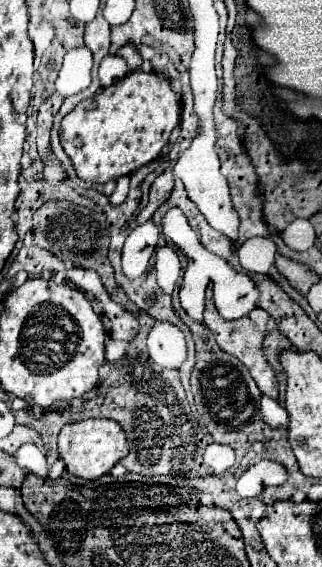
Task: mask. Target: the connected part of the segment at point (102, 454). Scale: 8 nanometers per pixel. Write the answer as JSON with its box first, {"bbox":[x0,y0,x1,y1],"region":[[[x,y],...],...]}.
{"bbox":[58,418,128,480],"region":[[[90,418],[90,420],[82,420],[82,422],[64,426],[58,436],[58,450],[60,450],[60,458],[66,462],[66,470],[70,474],[84,478],[84,480],[96,480],[102,474],[108,474],[112,470],[112,466],[128,454],[128,442],[126,442],[124,430],[118,422],[106,420],[106,418],[102,418],[102,420]]]}

